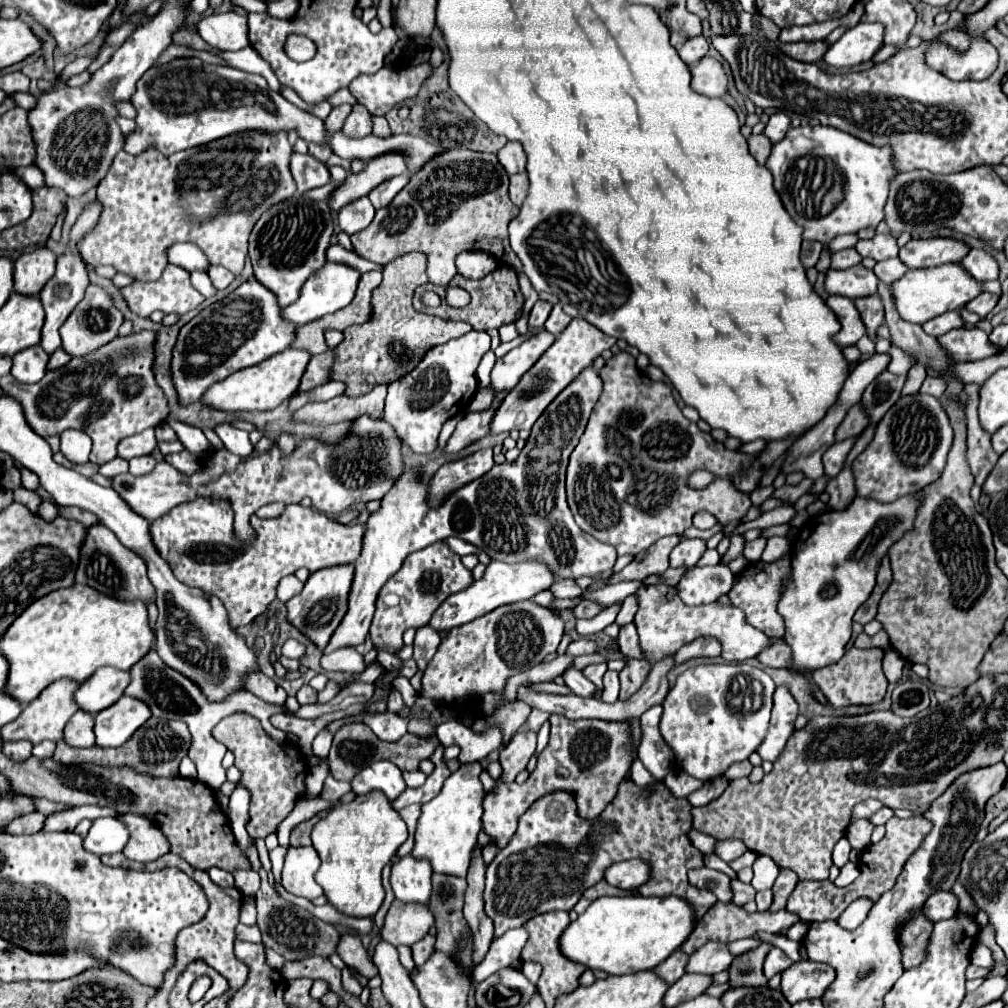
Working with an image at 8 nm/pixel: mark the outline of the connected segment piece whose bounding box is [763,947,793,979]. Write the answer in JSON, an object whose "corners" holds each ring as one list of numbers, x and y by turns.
{"corners":[[773,947,773,949,769,951,769,955,767,955,767,959,765,959,763,973,765,973,765,977,767,977,767,979,771,979,773,975,777,975,777,973,781,973,781,971,789,969,791,965,793,965,793,961,791,961,791,959,781,951,781,949]]}

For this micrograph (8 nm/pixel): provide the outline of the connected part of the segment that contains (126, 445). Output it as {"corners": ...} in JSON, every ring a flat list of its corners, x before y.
{"corners":[[147,429,139,435,123,439,121,445,117,445,117,455,125,457,125,459,137,457,137,455,149,455,155,445,157,445,155,443,155,433,153,433,153,429]]}

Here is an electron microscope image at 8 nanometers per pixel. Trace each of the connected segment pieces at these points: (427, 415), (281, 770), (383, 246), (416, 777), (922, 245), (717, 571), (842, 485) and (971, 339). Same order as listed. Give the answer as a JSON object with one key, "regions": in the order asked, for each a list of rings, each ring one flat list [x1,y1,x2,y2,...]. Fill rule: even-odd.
{"regions":[[[469,331,463,337,457,337,453,341,447,341,443,345,437,345,433,349,427,351,427,355,423,357,423,361,403,379,397,379,393,383,389,383,389,393,385,399,385,423,389,423,397,437,413,451,413,453,431,453,435,451,437,445,437,435,441,431,441,425,451,419,453,415,461,413,461,409,465,411,465,407,469,405,471,397,475,395,475,391,479,389,479,381,477,381,477,365,481,361,481,357,491,349,491,337,485,331]],[[235,712,221,719,221,723,213,727,213,737,235,753,235,767,241,771,239,783,245,785,245,789,251,793,251,819,247,823,247,833,253,835,253,839,275,833,277,825,293,811,299,795,305,793,305,775,309,767,305,755,299,747,281,745,267,737,259,719,245,712]],[[445,149,439,157,435,155,427,167,421,167,417,175,411,175,409,183,395,195,393,203,389,207,379,209,375,213,375,219,369,227,355,233,351,237,353,249,363,259,369,259,373,263,389,263,391,259,409,253,409,251,421,251,429,255,427,267,429,267,429,283,446,288,446,303,455,308,464,307,470,302,467,291,458,287,449,287,449,282,456,275,455,255,463,251,485,251,492,255,498,263,505,263,514,267,516,273,522,270,519,258,511,249,507,233,509,221,519,213,519,209,509,201,507,187,509,187,509,175,497,161,493,153,477,153,469,149]],[[420,770,411,771,411,773,405,773,403,777,405,777,405,783,407,783,407,787,410,788,421,787,421,785,425,783,425,779,427,779,427,775]],[[911,239,899,249,899,259,909,269,939,267,945,263,961,263,969,247,953,239]],[[725,565,689,569,677,585,681,600,690,606,715,602,733,587,733,573]],[[850,465,843,468,837,477,833,477,833,479,827,481,825,491,831,495,829,505,833,509,845,509,853,501,853,497,855,497,855,485,853,485,851,477,853,477,853,472]],[[961,327,953,329,939,337,939,343,949,351,955,361,977,361,997,353,997,347,989,343,989,337,983,329]]]}

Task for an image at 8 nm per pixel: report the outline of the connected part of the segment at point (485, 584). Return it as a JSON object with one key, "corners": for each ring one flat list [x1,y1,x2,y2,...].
{"corners":[[491,561,481,579,473,581,465,591,459,591,457,595,449,595,449,599,445,599,445,603,441,603,441,607,433,613,429,627,433,627,435,631,449,631,453,627,459,627,463,623,477,619,479,615,493,611,499,605,533,599,539,591,549,589,551,583,555,583,555,577,543,563,525,561,525,563,509,565,509,563,501,563,501,561]]}

